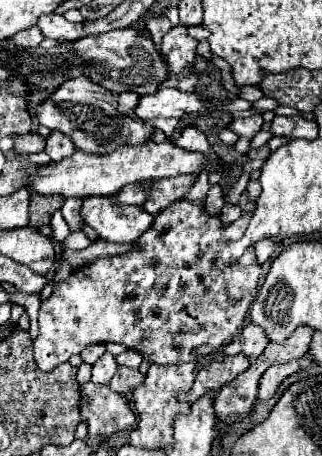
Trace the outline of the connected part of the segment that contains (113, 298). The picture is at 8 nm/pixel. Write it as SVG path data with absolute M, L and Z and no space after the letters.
M175 201L163 209L153 221L151 229L139 237L139 251L131 249L123 255L109 259L97 259L67 279L59 281L49 299L41 303L39 309L39 329L41 335L33 341L35 361L41 371L53 371L57 365L67 363L71 355L79 355L85 347L95 343L123 343L143 355L145 361L157 365L179 365L189 361L199 361L221 351L245 325L247 311L257 295L261 267L255 261L253 249L223 271L213 267L213 259L219 247L237 241L251 213L243 213L241 219L223 227L219 217L209 217L199 205L189 201Z

